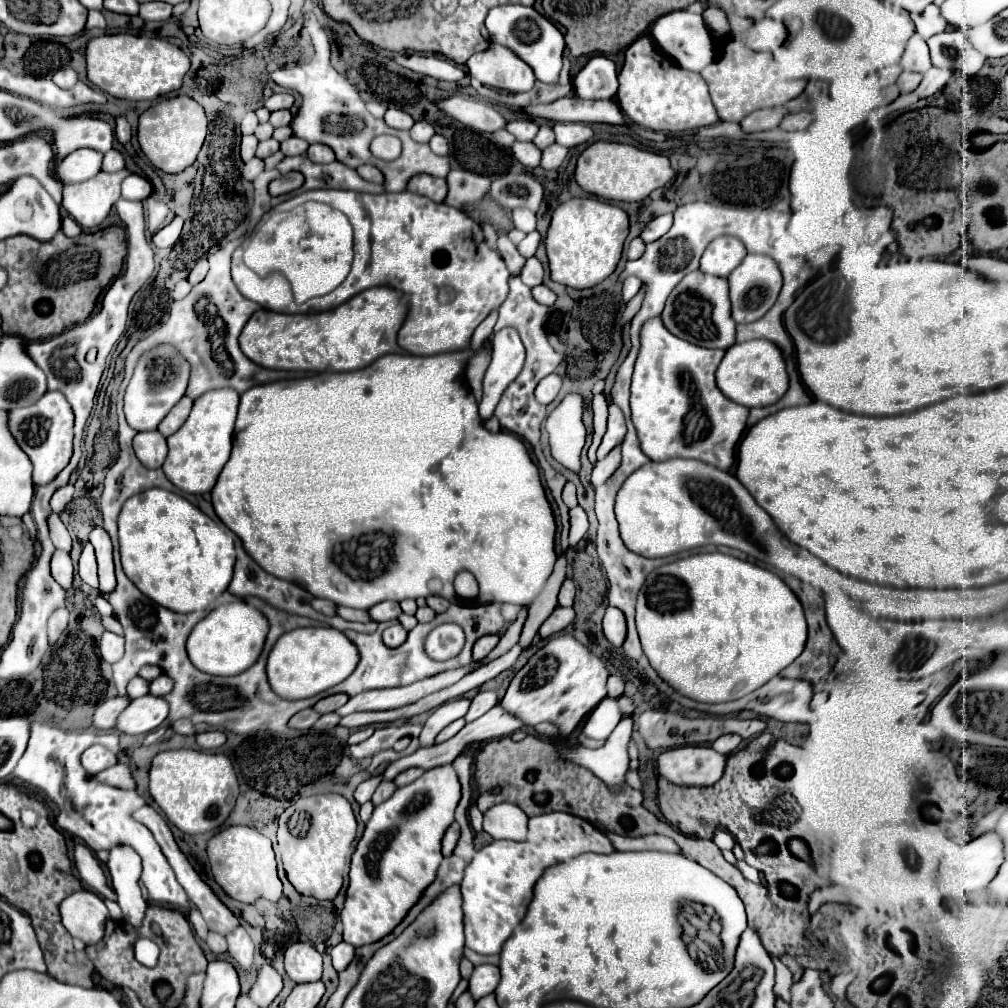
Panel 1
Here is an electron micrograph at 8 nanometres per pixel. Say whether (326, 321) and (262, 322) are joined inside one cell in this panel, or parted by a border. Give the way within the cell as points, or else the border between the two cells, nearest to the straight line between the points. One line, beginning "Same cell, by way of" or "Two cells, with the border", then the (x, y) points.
Same cell, by way of (283, 320)

